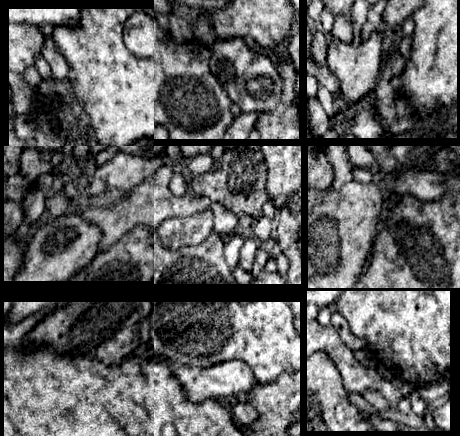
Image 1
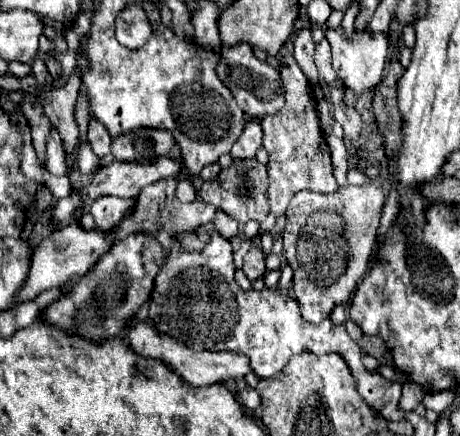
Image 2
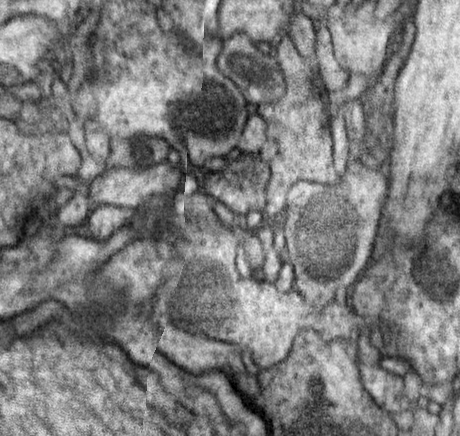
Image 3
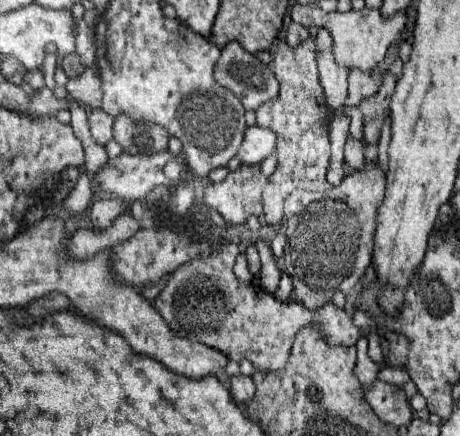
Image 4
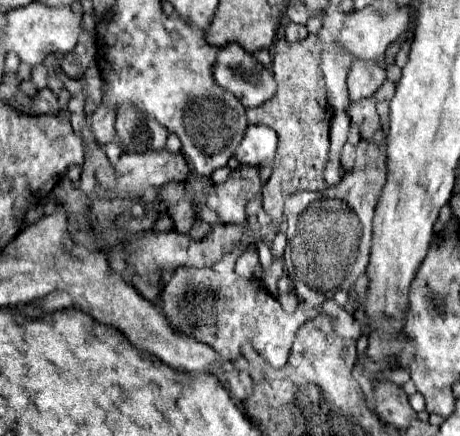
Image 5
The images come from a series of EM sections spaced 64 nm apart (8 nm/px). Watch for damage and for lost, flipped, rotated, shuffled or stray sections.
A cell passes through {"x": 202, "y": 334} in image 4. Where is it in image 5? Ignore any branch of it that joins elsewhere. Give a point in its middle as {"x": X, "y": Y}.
{"x": 215, "y": 305}

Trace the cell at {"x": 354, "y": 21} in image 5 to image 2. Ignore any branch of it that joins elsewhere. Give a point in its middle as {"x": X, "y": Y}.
{"x": 360, "y": 63}

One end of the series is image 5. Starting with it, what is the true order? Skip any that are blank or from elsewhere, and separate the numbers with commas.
5, 4, 3, 2, 1

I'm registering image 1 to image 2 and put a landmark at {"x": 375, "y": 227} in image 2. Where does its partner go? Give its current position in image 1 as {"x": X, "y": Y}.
{"x": 376, "y": 224}

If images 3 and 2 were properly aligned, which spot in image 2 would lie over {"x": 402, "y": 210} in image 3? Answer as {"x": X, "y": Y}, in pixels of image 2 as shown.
{"x": 400, "y": 220}

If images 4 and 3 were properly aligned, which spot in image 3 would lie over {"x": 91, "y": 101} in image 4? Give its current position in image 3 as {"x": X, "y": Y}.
{"x": 89, "y": 111}

